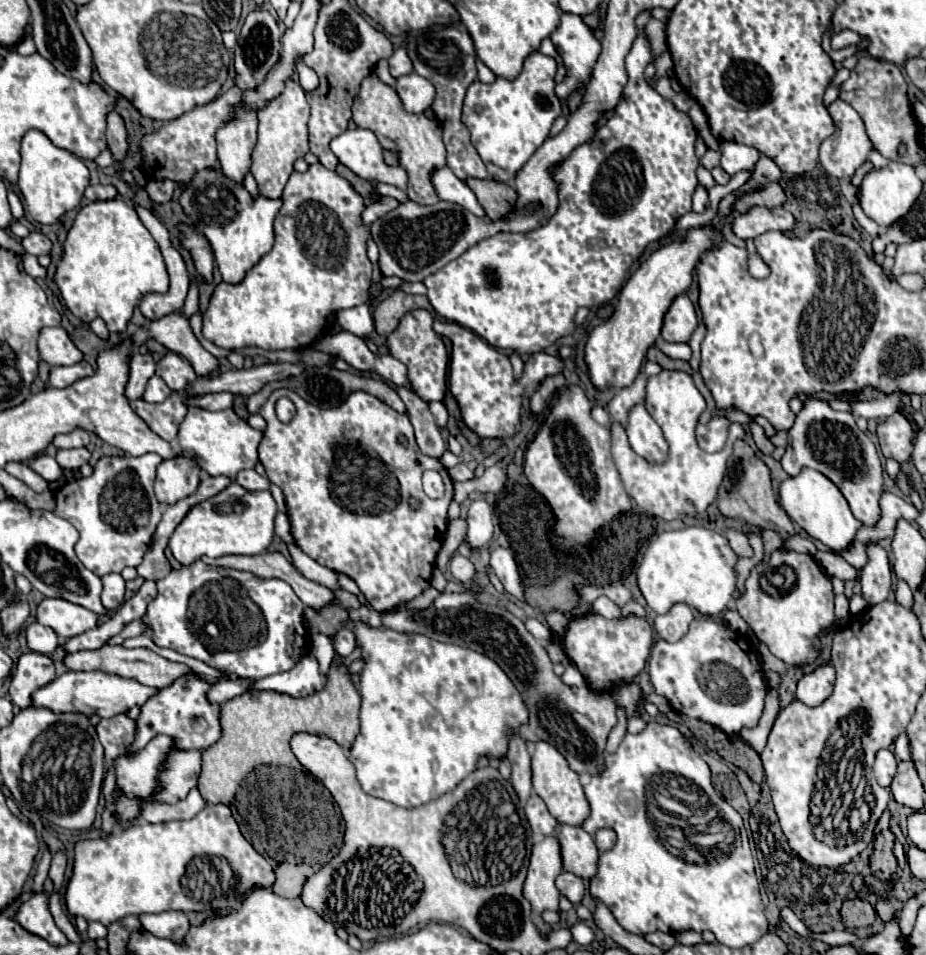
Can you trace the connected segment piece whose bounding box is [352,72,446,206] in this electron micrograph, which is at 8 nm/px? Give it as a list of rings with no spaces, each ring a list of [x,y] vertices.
[[[376,72],[362,80],[360,92],[352,104],[352,120],[358,128],[368,128],[376,134],[382,148],[396,150],[400,156],[400,166],[408,172],[408,196],[420,206],[432,206],[438,202],[434,186],[430,184],[430,172],[446,164],[446,148],[442,142],[442,128],[438,122],[426,118],[424,114],[410,114],[402,108],[398,92],[384,84]]]

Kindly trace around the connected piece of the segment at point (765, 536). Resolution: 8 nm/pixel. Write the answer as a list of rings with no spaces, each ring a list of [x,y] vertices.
[[[764,530],[764,532],[762,532],[762,540],[764,540],[764,554],[766,554],[766,556],[770,556],[770,552],[772,552],[774,548],[782,548],[782,546],[784,546],[782,538],[780,538],[774,530]]]

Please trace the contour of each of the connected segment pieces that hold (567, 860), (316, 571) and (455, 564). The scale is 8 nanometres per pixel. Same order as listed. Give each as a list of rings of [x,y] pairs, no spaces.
[[[560,826],[556,830],[558,842],[562,844],[562,864],[566,872],[572,872],[584,880],[592,880],[596,876],[598,864],[598,848],[594,838],[584,832],[580,826]]]
[[[288,544],[288,552],[292,556],[294,568],[308,580],[318,582],[330,590],[340,590],[338,574],[326,566],[320,566],[316,560],[312,560],[308,554],[304,554],[296,544]]]
[[[460,554],[452,556],[452,560],[450,560],[450,572],[452,572],[452,576],[454,576],[458,582],[462,582],[462,584],[470,584],[470,582],[474,582],[474,578],[476,578],[476,568],[474,568],[474,564],[472,564],[466,556],[460,556]]]

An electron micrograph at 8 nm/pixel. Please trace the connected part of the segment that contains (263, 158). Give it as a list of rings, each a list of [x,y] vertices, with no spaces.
[[[286,78],[284,90],[258,112],[258,142],[252,152],[250,170],[258,182],[258,192],[262,196],[280,198],[288,182],[288,176],[294,172],[296,158],[302,158],[310,152],[308,120],[310,120],[310,104],[306,100],[306,92],[296,80]]]

